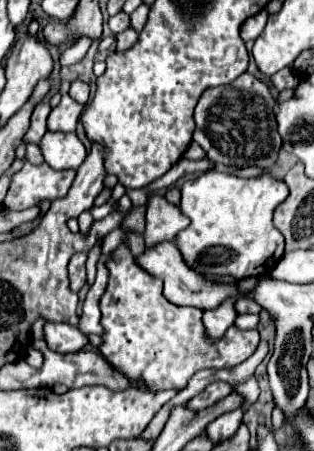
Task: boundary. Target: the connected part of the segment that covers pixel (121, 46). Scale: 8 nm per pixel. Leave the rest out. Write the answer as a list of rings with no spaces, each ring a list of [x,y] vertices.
[[[126,29],[124,33],[120,33],[120,35],[116,37],[116,49],[118,49],[118,53],[128,51],[128,49],[134,45],[136,39],[138,39],[138,33],[136,33],[134,29]]]

